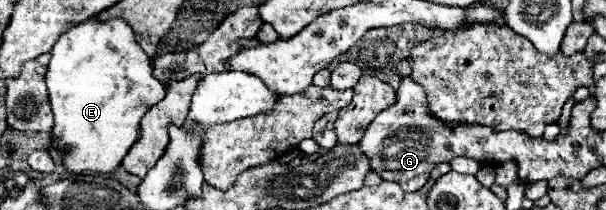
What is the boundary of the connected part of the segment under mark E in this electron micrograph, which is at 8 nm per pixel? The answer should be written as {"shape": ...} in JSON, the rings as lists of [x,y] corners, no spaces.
{"shape":[[[95,17],[71,27],[53,47],[47,89],[53,109],[53,145],[61,151],[69,173],[115,173],[139,139],[139,121],[147,109],[165,97],[165,87],[153,77],[151,59],[135,41],[123,19],[99,23]]]}

